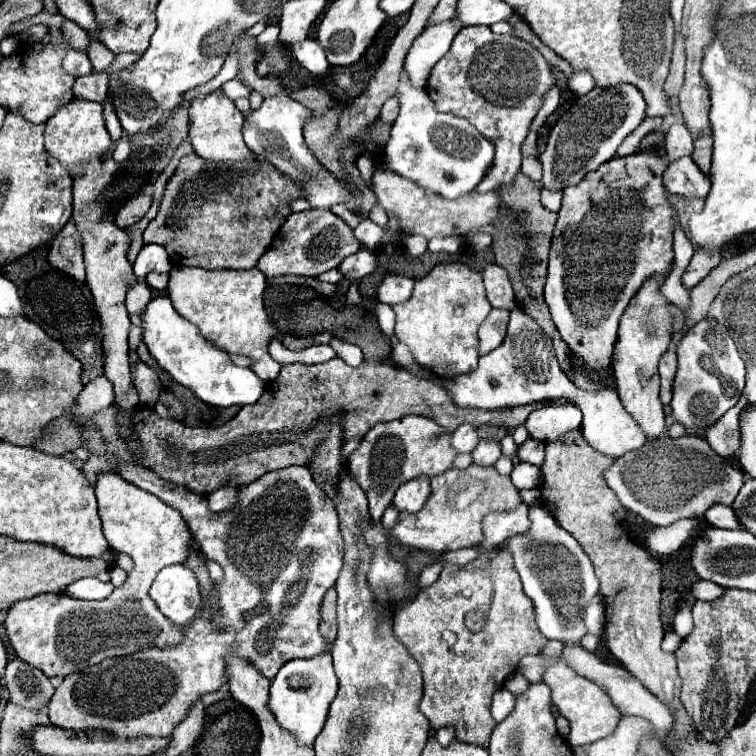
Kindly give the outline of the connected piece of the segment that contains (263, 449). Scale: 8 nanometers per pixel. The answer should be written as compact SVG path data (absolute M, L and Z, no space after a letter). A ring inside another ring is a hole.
M335 356L322 364L283 366L279 376L267 384L259 402L243 406L239 414L223 426L189 428L179 420L157 416L155 410L135 408L133 430L143 444L143 464L147 468L169 482L207 496L229 476L243 486L271 470L285 466L309 466L313 450L317 450L317 442L325 442L325 434L329 434L329 418L333 418L333 414L341 414L343 442L361 440L371 426L397 420L407 414L433 418L447 432L453 432L463 422L477 427L503 424L511 429L524 424L528 416L509 414L506 409L503 414L495 414L477 408L459 408L441 386L397 368L391 362L363 360L361 366L353 368ZM171 446L175 446L179 454L165 458L171 454Z

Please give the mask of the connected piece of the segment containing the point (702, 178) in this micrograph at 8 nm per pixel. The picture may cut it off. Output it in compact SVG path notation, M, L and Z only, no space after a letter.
M691 158L669 162L667 170L663 172L663 184L669 192L685 198L705 198L711 188L709 178L691 162Z

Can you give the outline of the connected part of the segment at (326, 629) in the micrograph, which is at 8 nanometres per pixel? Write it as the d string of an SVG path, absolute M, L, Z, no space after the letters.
M327 590L323 604L321 604L321 624L319 624L319 632L325 636L325 640L331 644L337 636L337 616L335 616L335 600L337 594L335 590Z

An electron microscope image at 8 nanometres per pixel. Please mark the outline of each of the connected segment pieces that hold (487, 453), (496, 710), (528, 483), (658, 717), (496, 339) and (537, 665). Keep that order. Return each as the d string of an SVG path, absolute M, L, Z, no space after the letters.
M481 440L473 450L473 462L479 466L493 466L501 456L501 444L495 440Z
M501 688L501 690L493 696L493 706L491 706L493 718L495 718L497 722L501 722L503 718L507 718L507 714L513 710L513 702L515 702L515 696L513 696L509 690Z
M519 462L517 466L513 466L511 480L513 480L513 484L515 484L519 490L531 490L531 488L537 488L537 486L539 486L541 470L535 468L535 466L529 464L529 462Z
M565 646L561 658L565 658L565 662L569 662L569 666L573 666L573 670L577 670L581 676L597 682L597 684L609 694L611 702L621 710L623 716L627 716L627 714L643 716L643 718L651 720L651 724L655 726L655 734L657 734L657 736L667 736L667 732L669 732L671 726L673 726L673 716L671 716L671 712L669 712L637 678L633 678L623 666L605 664L605 662L601 662L595 654L587 652L587 650L581 648L581 646Z
M493 310L483 320L483 324L479 326L479 352L481 354L487 354L487 352L495 350L503 342L507 322L509 322L509 312L507 310Z
M537 654L537 656L525 656L519 662L519 672L533 684L533 682L541 682L541 674L545 674L545 656Z

